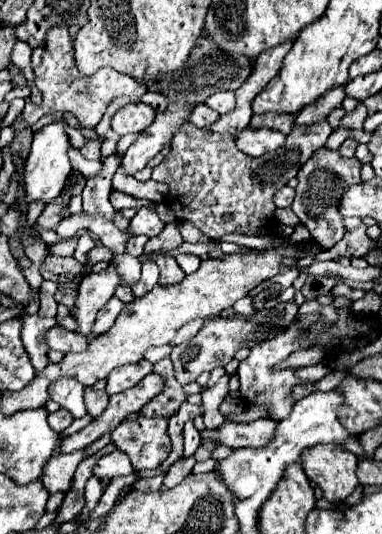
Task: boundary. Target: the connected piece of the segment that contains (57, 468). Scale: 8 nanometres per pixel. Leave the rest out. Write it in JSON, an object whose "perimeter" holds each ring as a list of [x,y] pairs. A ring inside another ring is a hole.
{"perimeter":[[[111,433],[99,437],[95,443],[87,445],[85,449],[79,449],[79,451],[73,451],[73,453],[67,453],[67,455],[53,455],[51,461],[47,461],[47,469],[43,471],[43,485],[47,489],[49,495],[55,495],[55,493],[67,493],[69,491],[69,485],[73,481],[73,473],[77,469],[77,465],[97,453],[99,449],[103,449],[107,443],[111,443]]]}

